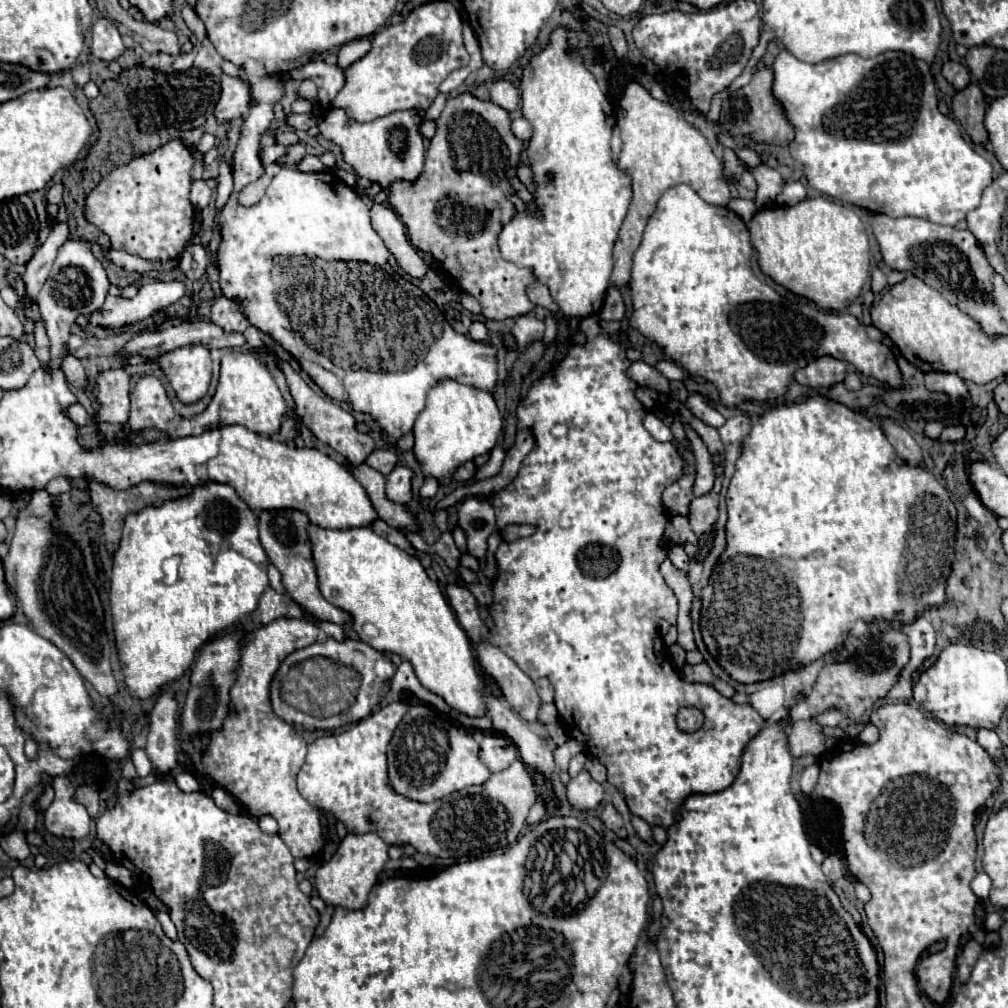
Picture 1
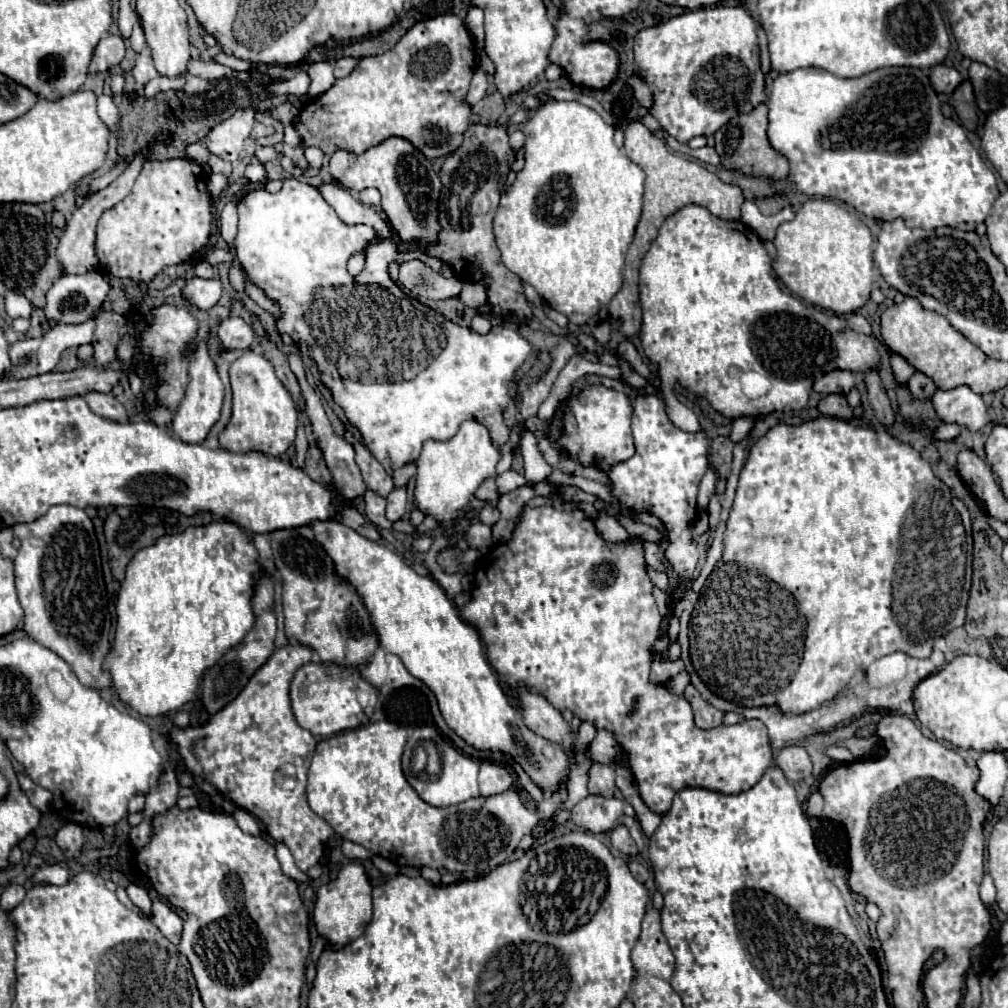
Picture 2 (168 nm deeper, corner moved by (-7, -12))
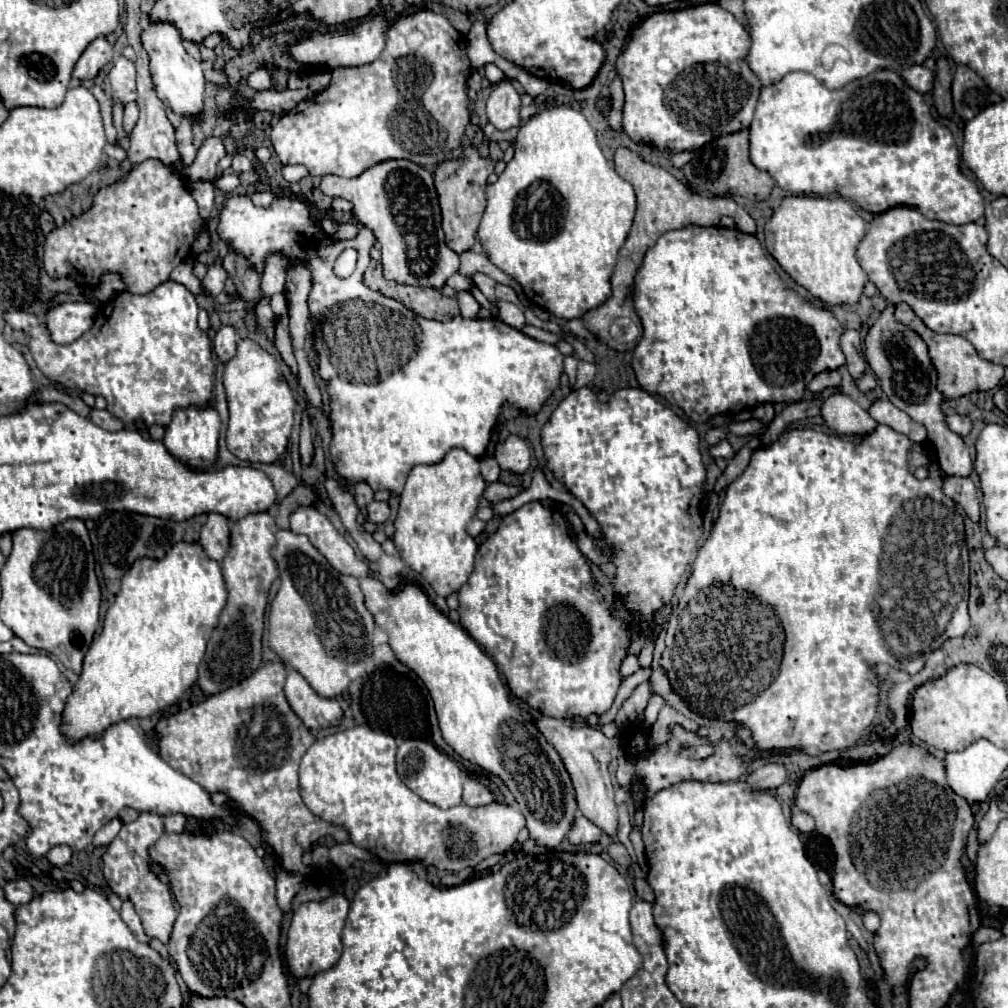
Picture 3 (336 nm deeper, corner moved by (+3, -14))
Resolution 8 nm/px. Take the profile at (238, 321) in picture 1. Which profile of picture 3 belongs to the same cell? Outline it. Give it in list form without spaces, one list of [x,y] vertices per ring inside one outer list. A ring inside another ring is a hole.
[[[224,326],[216,336],[214,336],[214,352],[218,354],[220,362],[228,362],[236,354],[236,330],[232,326]]]

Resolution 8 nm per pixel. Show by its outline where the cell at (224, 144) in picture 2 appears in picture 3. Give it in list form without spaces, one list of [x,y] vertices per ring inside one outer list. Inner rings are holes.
[[[208,138],[200,146],[196,160],[182,170],[182,176],[188,182],[214,182],[216,180],[216,164],[226,156],[220,138]]]

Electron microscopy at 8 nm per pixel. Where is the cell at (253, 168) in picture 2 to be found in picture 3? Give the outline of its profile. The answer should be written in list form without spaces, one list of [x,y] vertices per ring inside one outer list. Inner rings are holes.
[[[222,174],[222,176],[214,182],[214,188],[220,190],[220,192],[230,194],[230,192],[234,192],[234,188],[236,188],[238,184],[240,184],[240,182],[238,182],[238,176],[234,176],[234,174]]]

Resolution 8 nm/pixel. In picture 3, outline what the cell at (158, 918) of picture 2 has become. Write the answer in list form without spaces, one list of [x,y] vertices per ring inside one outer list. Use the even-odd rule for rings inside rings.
[[[140,814],[138,820],[132,824],[122,824],[118,836],[110,842],[106,848],[102,860],[104,860],[104,878],[110,886],[110,890],[120,898],[120,900],[130,900],[134,904],[134,910],[138,912],[144,930],[148,936],[158,938],[160,942],[168,942],[172,934],[172,926],[176,920],[176,910],[172,904],[172,894],[166,882],[160,882],[158,874],[150,870],[150,846],[156,844],[156,840],[164,834],[164,822],[156,814]]]

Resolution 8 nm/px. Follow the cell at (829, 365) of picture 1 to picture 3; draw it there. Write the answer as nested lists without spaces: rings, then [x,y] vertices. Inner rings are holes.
[[[826,370],[826,372],[820,372],[814,376],[814,380],[808,384],[808,390],[818,394],[830,386],[840,386],[840,374],[836,370]]]

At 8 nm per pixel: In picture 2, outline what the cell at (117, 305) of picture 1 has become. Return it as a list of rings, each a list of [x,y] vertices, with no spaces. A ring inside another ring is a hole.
[[[192,278],[182,286],[182,298],[190,302],[190,306],[198,310],[212,308],[222,294],[220,280],[204,280],[204,278]]]

